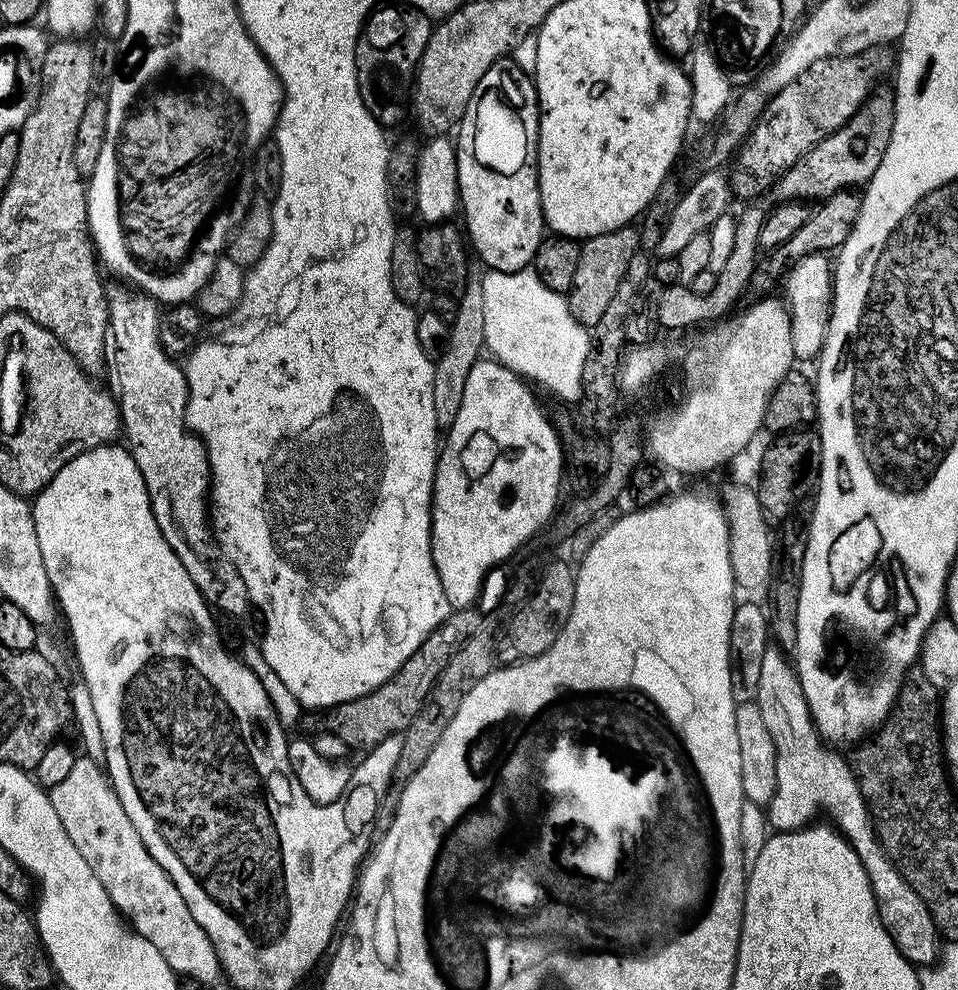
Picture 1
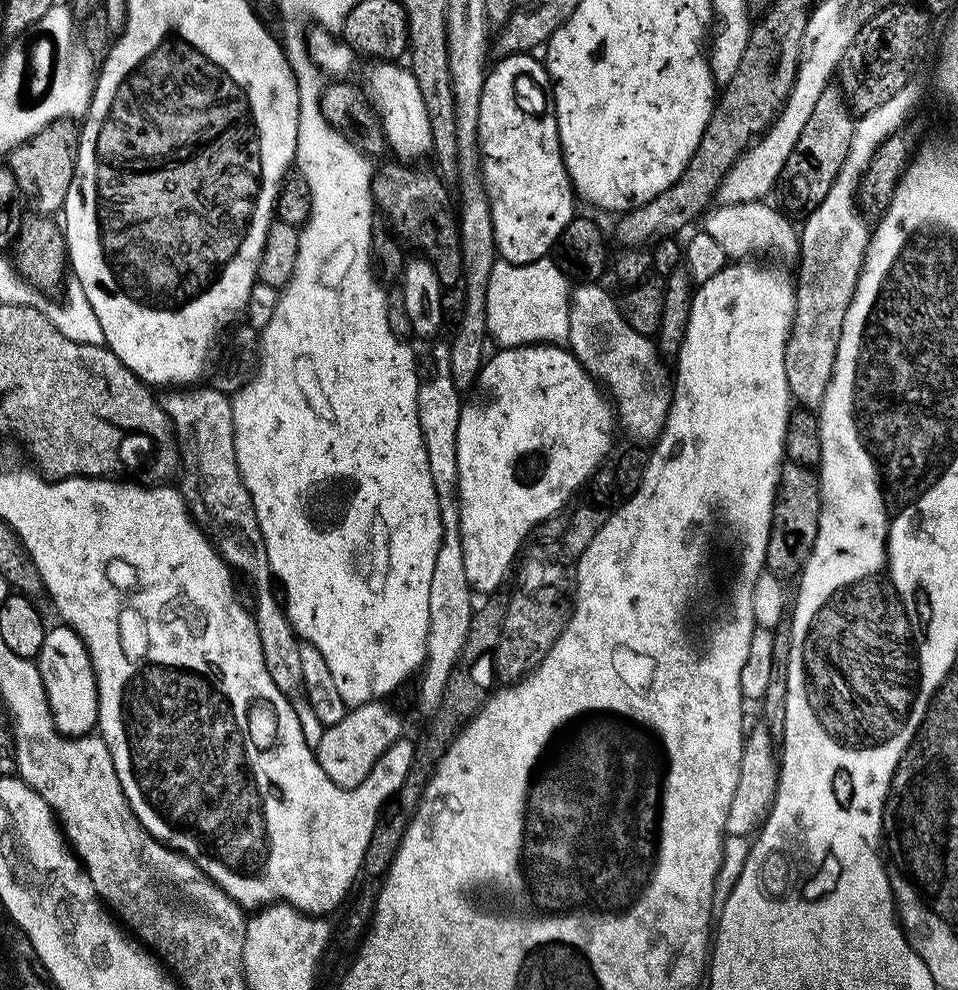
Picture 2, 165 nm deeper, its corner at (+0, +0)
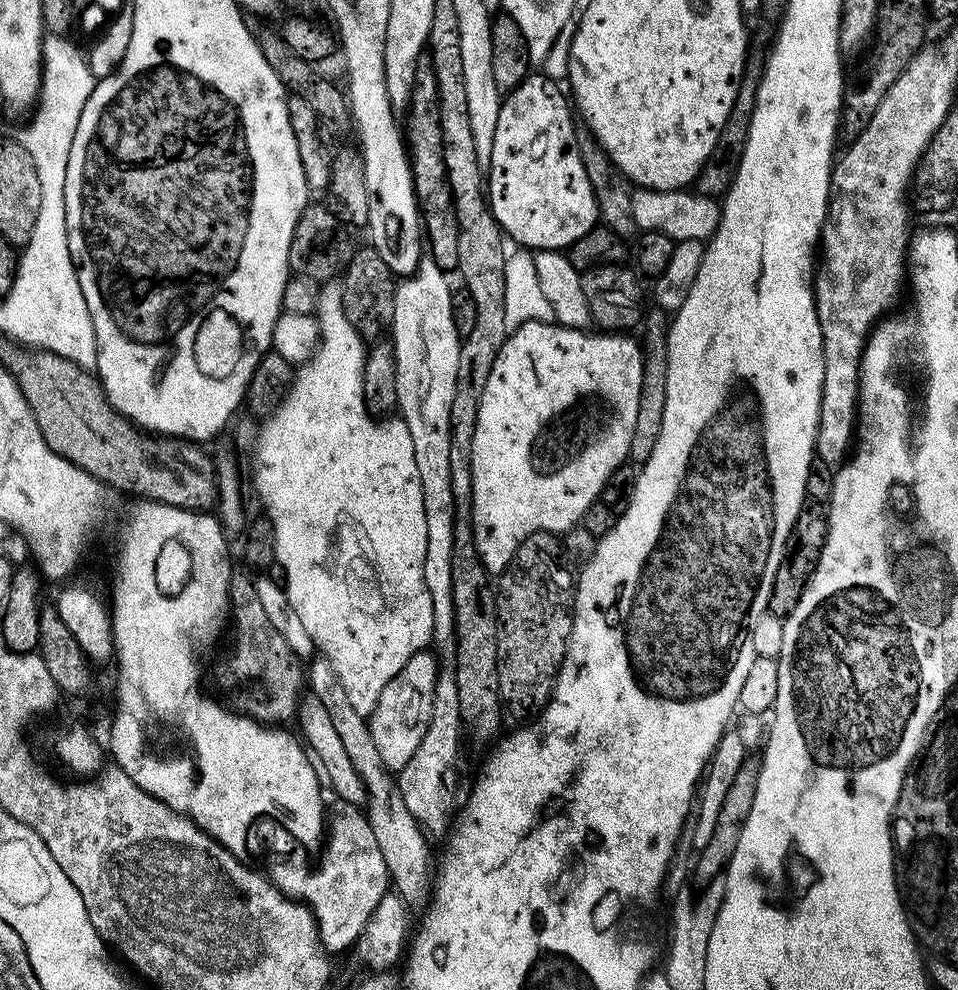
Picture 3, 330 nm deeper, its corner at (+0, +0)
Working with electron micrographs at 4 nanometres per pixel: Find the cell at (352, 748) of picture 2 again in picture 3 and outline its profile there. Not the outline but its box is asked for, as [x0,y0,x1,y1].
[368,650,440,762]

